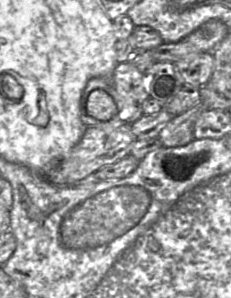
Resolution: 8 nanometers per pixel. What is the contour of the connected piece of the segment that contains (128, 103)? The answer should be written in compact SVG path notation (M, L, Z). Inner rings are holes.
M129 61L118 63L110 78L92 78L87 82L80 100L80 119L87 127L110 128L120 119L131 124L143 114L142 104L149 98L145 76ZM95 89L110 94L116 105L117 114L109 121L99 121L89 116L86 101Z

